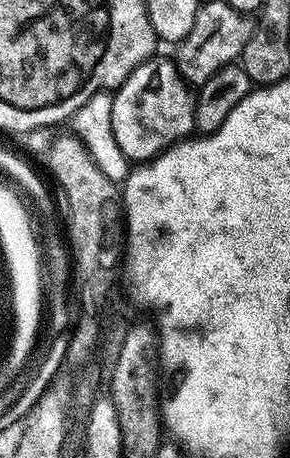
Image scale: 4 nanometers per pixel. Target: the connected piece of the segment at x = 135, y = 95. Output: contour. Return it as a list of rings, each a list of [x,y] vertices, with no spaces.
[[[161,55],[153,56],[151,59],[141,63],[136,70],[122,82],[119,89],[112,93],[112,114],[110,123],[114,123],[114,139],[118,139],[118,147],[122,155],[132,163],[147,163],[171,145],[193,136],[196,124],[196,103],[193,90],[187,81],[180,76],[176,70],[175,60],[168,61]]]

